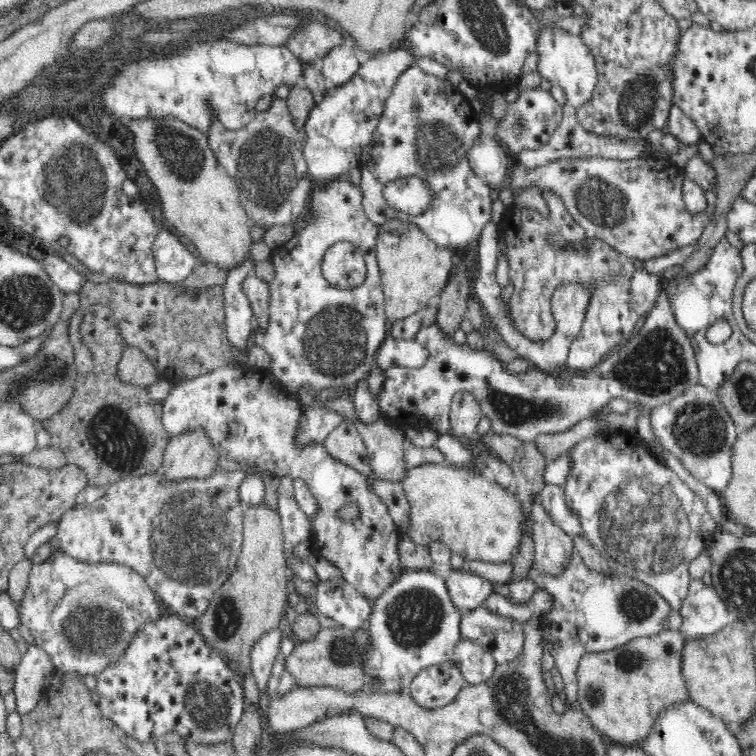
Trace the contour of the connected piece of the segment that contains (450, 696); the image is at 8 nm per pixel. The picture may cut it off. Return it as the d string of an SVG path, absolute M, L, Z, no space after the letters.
M450 660L420 670L408 689L422 709L440 709L450 705L465 685L458 665Z

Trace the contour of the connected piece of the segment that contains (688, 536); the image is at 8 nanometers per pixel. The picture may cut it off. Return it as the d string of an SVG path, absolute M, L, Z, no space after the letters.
M602 430L598 435L580 440L570 451L572 451L572 457L574 457L574 464L572 471L570 471L570 474L566 477L566 482L562 485L565 492L566 504L568 505L568 509L579 518L583 534L590 543L594 545L594 552L600 552L601 555L606 558L606 564L609 564L609 567L614 573L622 573L622 576L634 577L634 580L641 580L642 583L650 585L650 588L654 588L664 600L668 601L671 608L678 612L679 606L689 591L691 581L690 573L688 572L689 564L693 562L694 558L696 558L703 549L708 549L715 535L720 532L712 515L708 513L708 509L706 509L703 500L674 474L674 468L670 468L670 464L662 464L662 460L659 460L653 451L650 451L649 447L647 447L647 443L638 435L638 431Z

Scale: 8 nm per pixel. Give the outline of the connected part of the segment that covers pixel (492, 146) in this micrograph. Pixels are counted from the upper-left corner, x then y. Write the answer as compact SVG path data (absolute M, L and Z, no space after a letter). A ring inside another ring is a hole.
M480 133L468 152L468 159L480 179L499 186L504 182L512 157L497 138Z

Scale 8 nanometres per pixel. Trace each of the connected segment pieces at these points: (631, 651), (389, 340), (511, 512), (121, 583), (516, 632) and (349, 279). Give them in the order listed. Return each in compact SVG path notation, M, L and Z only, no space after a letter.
M663 629L658 634L640 637L604 652L582 655L577 670L577 700L594 728L605 733L614 744L638 746L653 734L653 728L666 706L688 698L682 676L682 651L685 634Z
M388 335L376 354L377 367L382 370L396 366L418 369L427 364L429 355L416 338L397 339Z
M426 463L420 466L416 465L414 468L407 470L406 476L401 483L403 484L404 494L406 495L408 504L410 505L409 536L416 544L428 545L432 540L438 540L438 542L446 544L453 554L462 555L466 561L482 560L482 562L498 564L514 560L518 550L520 550L520 546L522 546L522 542L526 540L526 530L528 530L528 527L526 527L526 514L525 510L522 510L521 501L517 499L514 488L504 488L500 483L496 483L489 474L474 473L468 469L464 469L464 467L458 467L450 463Z
M57 548L47 560L33 564L30 569L19 620L20 624L28 626L28 634L32 634L31 640L36 640L35 645L47 652L54 663L56 675L72 684L80 679L86 680L86 676L94 676L94 680L98 680L98 675L124 656L126 648L136 639L138 632L146 624L164 618L165 611L168 610L146 584L144 577L130 567L118 563L83 563Z
M485 607L462 612L459 638L478 642L494 657L498 665L514 660L525 644L525 636L519 622L500 617Z
M337 241L324 254L321 266L324 279L340 290L354 290L364 285L366 262L358 245Z

